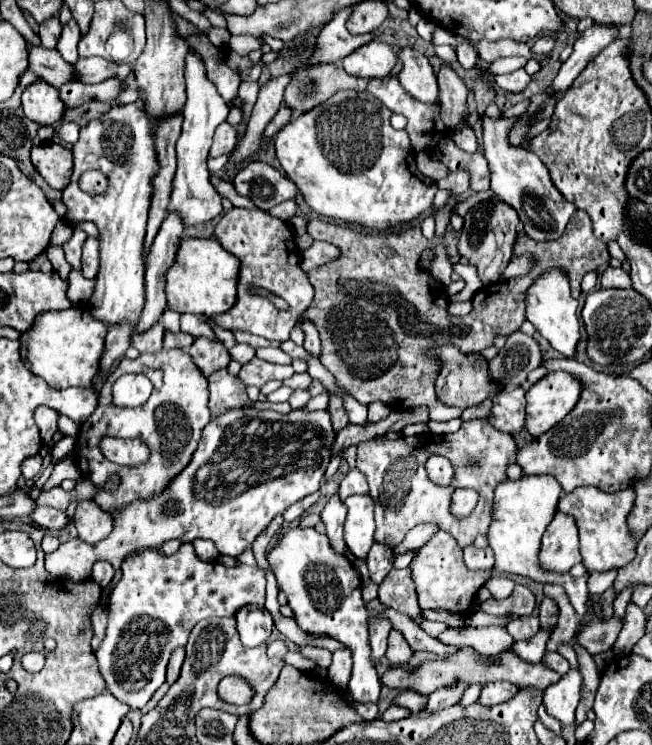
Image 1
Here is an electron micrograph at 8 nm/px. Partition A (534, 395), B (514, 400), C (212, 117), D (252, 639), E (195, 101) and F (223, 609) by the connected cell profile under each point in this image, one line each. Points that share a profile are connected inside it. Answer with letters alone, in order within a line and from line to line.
A
B
C E
D
F

